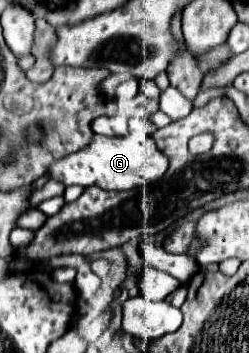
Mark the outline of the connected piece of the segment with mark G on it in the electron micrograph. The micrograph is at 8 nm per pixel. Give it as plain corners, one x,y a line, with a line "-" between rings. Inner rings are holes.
95,134
87,148
73,152
65,158
51,162
49,178
63,182
63,186
99,186
103,190
131,190
135,186
147,186
157,182
169,166
163,152
157,150
151,134
127,134
121,138
109,138

